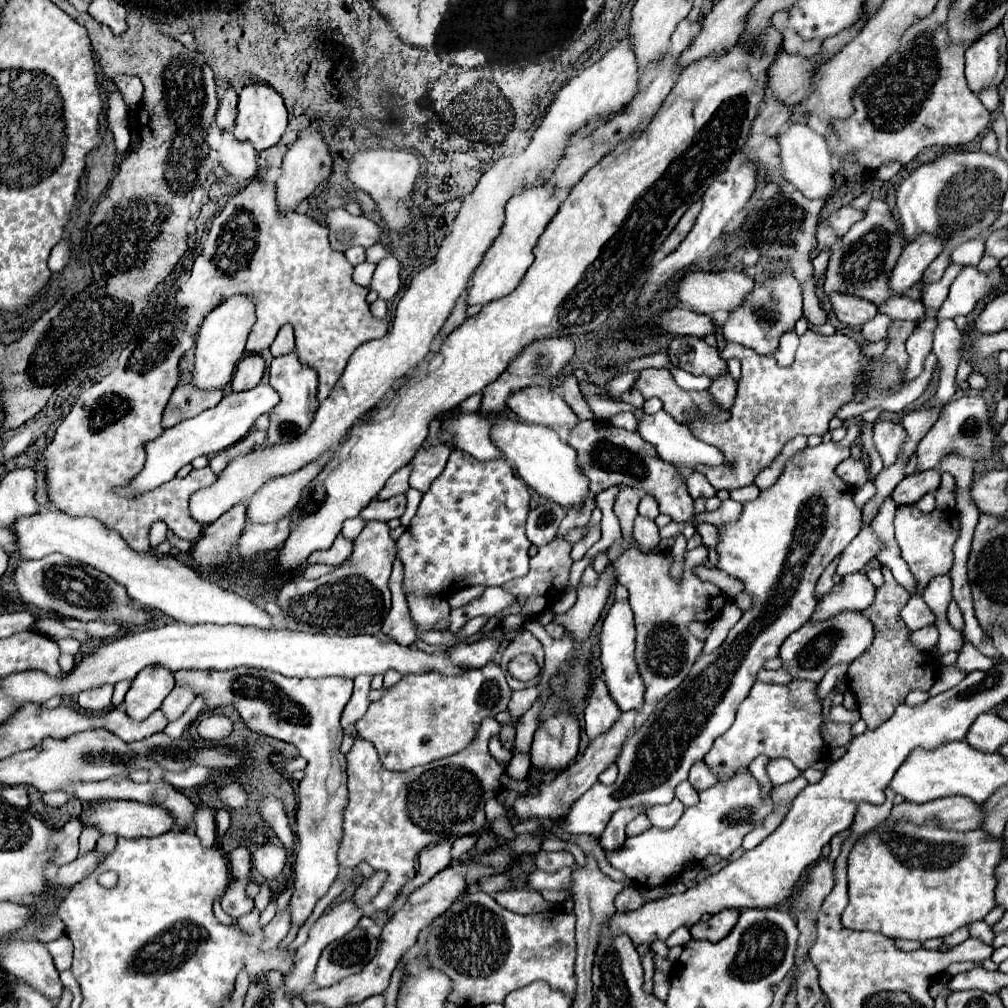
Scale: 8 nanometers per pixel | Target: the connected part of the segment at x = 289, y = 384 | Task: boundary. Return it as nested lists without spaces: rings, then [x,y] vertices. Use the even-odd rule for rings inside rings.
[[[295,351],[285,356],[273,358],[271,366],[269,366],[269,384],[279,392],[281,402],[271,410],[271,424],[267,430],[267,444],[265,446],[285,444],[285,442],[295,440],[297,436],[305,434],[309,424],[313,422],[317,408],[319,408],[317,374],[311,368],[307,368],[307,378],[305,378],[305,372],[301,368],[301,362]]]

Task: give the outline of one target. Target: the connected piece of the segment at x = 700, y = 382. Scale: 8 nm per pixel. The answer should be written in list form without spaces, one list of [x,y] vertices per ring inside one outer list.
[[[669,366],[667,368],[673,374],[673,380],[683,388],[683,390],[707,390],[707,386],[711,384],[709,376],[693,376],[677,366]]]

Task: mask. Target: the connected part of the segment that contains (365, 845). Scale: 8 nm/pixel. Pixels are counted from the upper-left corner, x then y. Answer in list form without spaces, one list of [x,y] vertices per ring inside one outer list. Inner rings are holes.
[[[485,718],[481,722],[481,728],[477,730],[477,736],[473,738],[473,744],[469,748],[463,748],[461,752],[453,756],[445,756],[441,760],[435,760],[425,766],[411,768],[407,772],[391,772],[387,770],[373,744],[367,740],[355,740],[353,748],[345,754],[347,758],[347,790],[349,790],[349,802],[343,812],[343,838],[339,844],[337,860],[339,866],[357,866],[359,862],[367,862],[371,868],[385,870],[389,874],[387,882],[379,890],[379,894],[373,898],[375,910],[391,910],[393,904],[397,902],[397,896],[401,888],[413,880],[415,876],[415,858],[417,854],[427,848],[429,844],[437,842],[441,836],[465,836],[465,834],[475,834],[485,828],[485,800],[495,798],[501,792],[499,786],[499,776],[505,772],[505,766],[497,764],[497,760],[489,754],[487,744],[493,734],[499,734],[501,726],[495,718]]]

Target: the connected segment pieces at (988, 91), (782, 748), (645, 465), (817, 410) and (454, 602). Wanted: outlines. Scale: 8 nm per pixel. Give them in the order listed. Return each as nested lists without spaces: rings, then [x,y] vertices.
[[[983,88],[981,92],[977,92],[977,98],[981,100],[981,104],[985,104],[987,110],[997,110],[999,106],[999,94],[997,94],[997,88]]]
[[[793,680],[787,686],[755,682],[749,696],[737,708],[733,726],[715,740],[713,748],[705,754],[703,760],[719,778],[733,774],[737,768],[747,768],[759,754],[769,758],[789,758],[799,770],[809,768],[817,760],[823,760],[827,748],[819,734],[823,712],[815,688],[817,684],[809,680]]]
[[[579,420],[579,424],[571,430],[567,444],[577,452],[577,462],[581,472],[589,478],[591,494],[599,494],[613,484],[643,488],[647,494],[657,498],[659,512],[667,514],[673,522],[693,522],[697,518],[693,498],[685,488],[685,478],[677,472],[677,468],[673,468],[673,464],[661,460],[653,446],[639,436],[639,432],[627,432],[593,420]]]
[[[807,330],[801,336],[799,348],[795,362],[791,366],[779,366],[773,356],[757,356],[751,348],[741,348],[739,344],[725,344],[723,358],[739,358],[741,360],[741,380],[737,386],[737,396],[733,402],[731,418],[727,422],[703,422],[701,416],[695,418],[695,422],[687,420],[687,428],[697,436],[699,440],[713,444],[719,448],[725,456],[725,464],[719,464],[719,468],[695,468],[695,472],[705,474],[709,484],[713,484],[715,490],[735,490],[753,484],[755,476],[773,462],[773,458],[779,454],[781,446],[791,440],[797,434],[803,436],[823,436],[829,430],[829,420],[843,408],[845,404],[855,400],[857,392],[865,392],[867,396],[877,396],[877,394],[895,394],[905,386],[905,370],[895,362],[887,360],[883,356],[879,358],[867,358],[863,354],[863,346],[857,344],[853,338],[843,336],[843,334],[833,334],[833,336],[823,336],[813,330]]]
[[[469,586],[469,588],[463,588],[463,590],[457,590],[457,592],[453,592],[451,596],[449,596],[449,606],[451,608],[459,608],[459,606],[463,606],[463,604],[467,604],[467,602],[471,602],[473,598],[477,598],[481,592],[483,592],[485,588],[483,586]]]

